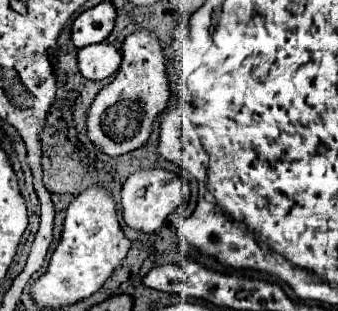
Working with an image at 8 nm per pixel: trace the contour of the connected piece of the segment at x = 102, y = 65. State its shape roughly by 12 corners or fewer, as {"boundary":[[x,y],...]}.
{"boundary":[[107,42],[81,48],[77,66],[85,80],[117,72],[121,54]]}

